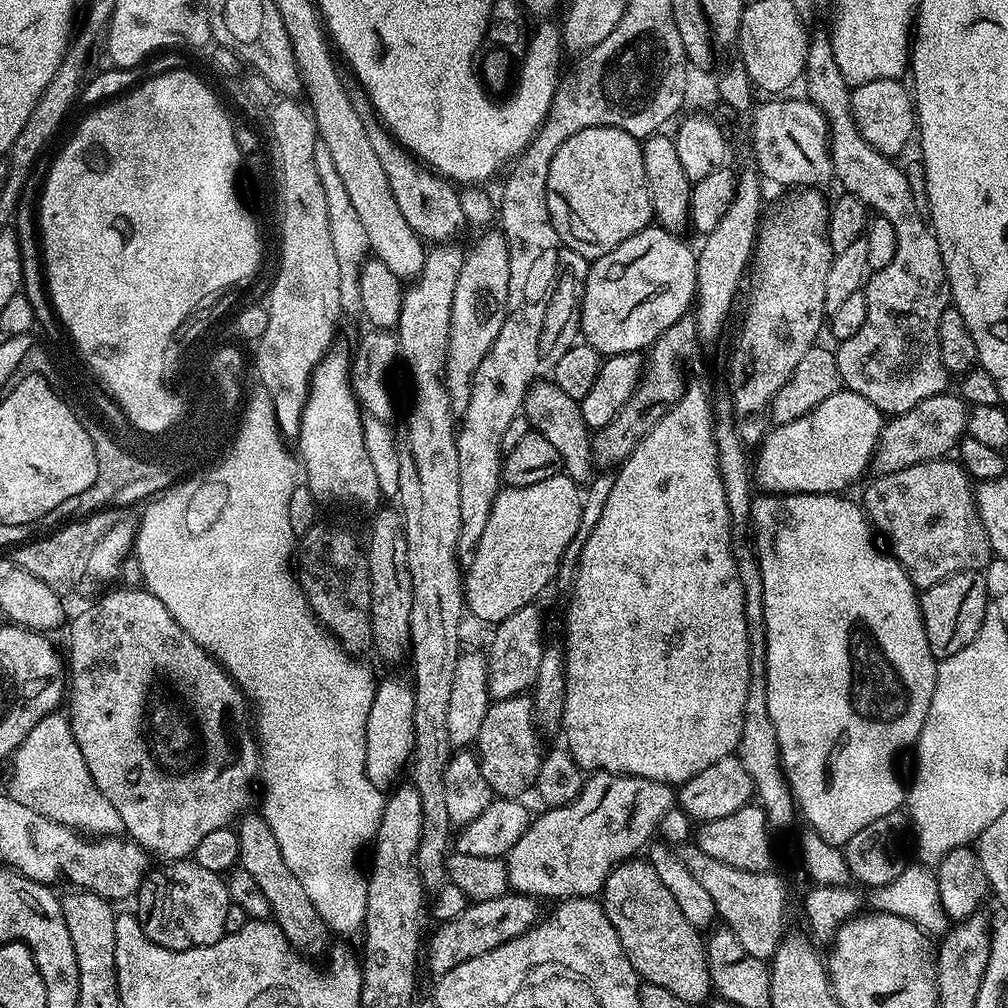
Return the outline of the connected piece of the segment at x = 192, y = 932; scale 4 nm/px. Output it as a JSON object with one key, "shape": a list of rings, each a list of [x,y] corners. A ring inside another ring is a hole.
{"shape":[[[195,859],[173,860],[165,863],[164,868],[149,871],[140,886],[138,899],[135,901],[134,915],[139,920],[144,936],[150,938],[158,946],[170,950],[186,950],[187,948],[201,948],[218,942],[225,936],[226,910],[229,906],[228,886],[225,877],[218,872],[211,872],[198,866]]]}

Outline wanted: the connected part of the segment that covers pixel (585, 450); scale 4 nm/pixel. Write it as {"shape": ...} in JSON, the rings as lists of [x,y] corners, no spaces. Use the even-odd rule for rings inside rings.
{"shape":[[[540,380],[529,389],[522,412],[533,429],[549,439],[554,448],[558,450],[565,475],[577,485],[589,483],[594,475],[592,432],[586,427],[585,420],[582,418],[579,401],[566,394],[555,384],[555,381]]]}

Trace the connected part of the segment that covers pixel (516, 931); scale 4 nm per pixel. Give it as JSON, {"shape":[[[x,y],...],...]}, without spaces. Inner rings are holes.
{"shape":[[[509,891],[498,898],[469,903],[468,909],[458,914],[458,918],[437,923],[436,933],[426,940],[426,960],[428,956],[428,968],[433,977],[445,976],[454,966],[462,966],[462,962],[470,962],[470,958],[478,958],[478,954],[486,954],[529,932],[542,916],[536,904],[539,903],[533,897]]]}

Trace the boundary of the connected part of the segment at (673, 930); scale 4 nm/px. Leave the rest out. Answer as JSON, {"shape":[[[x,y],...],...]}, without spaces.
{"shape":[[[633,858],[616,865],[604,883],[602,903],[606,918],[610,918],[610,926],[614,926],[618,942],[622,942],[622,950],[626,950],[626,958],[630,958],[630,966],[634,966],[636,975],[641,981],[654,986],[663,986],[666,990],[670,990],[670,994],[682,998],[682,1002],[690,1002],[694,1006],[700,1006],[704,999],[707,1001],[713,995],[708,959],[704,953],[705,937],[701,929],[686,922],[682,910],[678,910],[678,902],[674,902],[670,890],[662,886],[658,874],[654,874],[654,866],[650,866],[647,859]]]}

